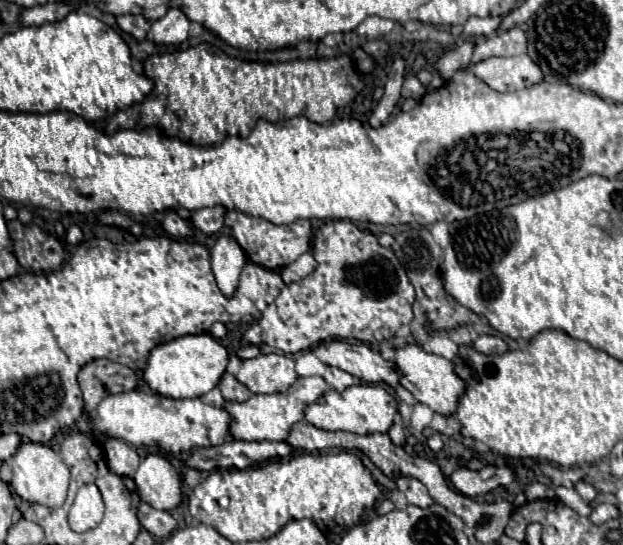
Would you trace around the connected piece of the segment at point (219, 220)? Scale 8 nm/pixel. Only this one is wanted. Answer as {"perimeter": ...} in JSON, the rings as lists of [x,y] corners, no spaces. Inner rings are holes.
{"perimeter":[[[218,205],[210,209],[198,209],[198,211],[192,211],[190,223],[204,233],[216,233],[224,227],[224,213],[226,209]]]}

